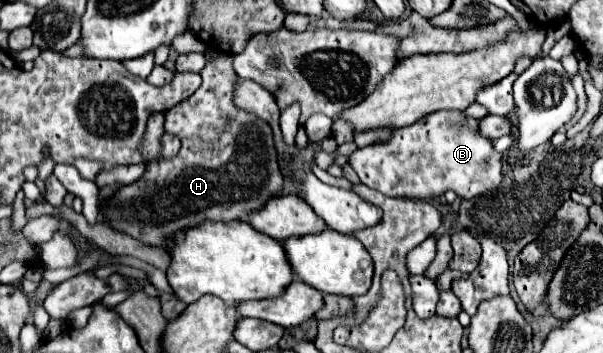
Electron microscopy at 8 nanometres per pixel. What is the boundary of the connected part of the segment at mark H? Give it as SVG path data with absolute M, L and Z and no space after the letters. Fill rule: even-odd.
M233 54L211 56L205 68L199 72L203 78L201 88L181 104L165 112L165 132L181 138L181 150L171 160L157 160L147 164L147 176L123 186L109 202L103 206L103 214L111 228L129 234L145 244L161 246L167 238L177 232L195 228L209 222L231 222L247 220L247 216L267 204L269 198L281 192L283 174L277 164L277 152L273 144L271 126L251 112L243 112L235 106L235 82L237 74L233 70Z

